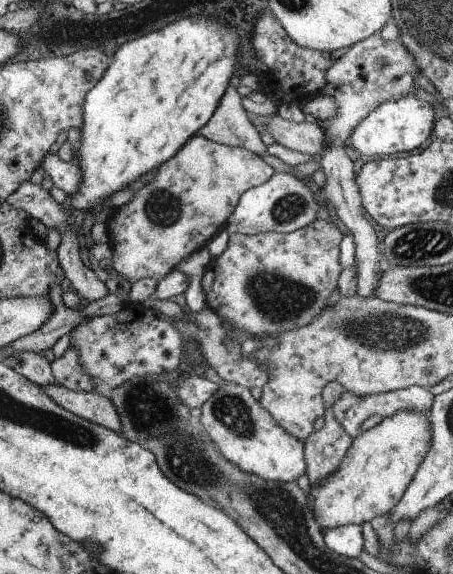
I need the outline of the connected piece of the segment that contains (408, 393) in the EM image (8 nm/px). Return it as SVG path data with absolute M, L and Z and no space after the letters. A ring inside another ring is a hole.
M416 386L376 395L364 395L364 397L356 397L356 395L348 393L346 389L342 389L339 398L331 406L332 419L336 419L336 423L342 431L346 431L352 439L356 439L361 434L360 425L368 417L372 415L380 415L382 418L390 417L390 415L394 415L394 411L426 411L426 409L431 409L433 399L434 396L430 391Z

